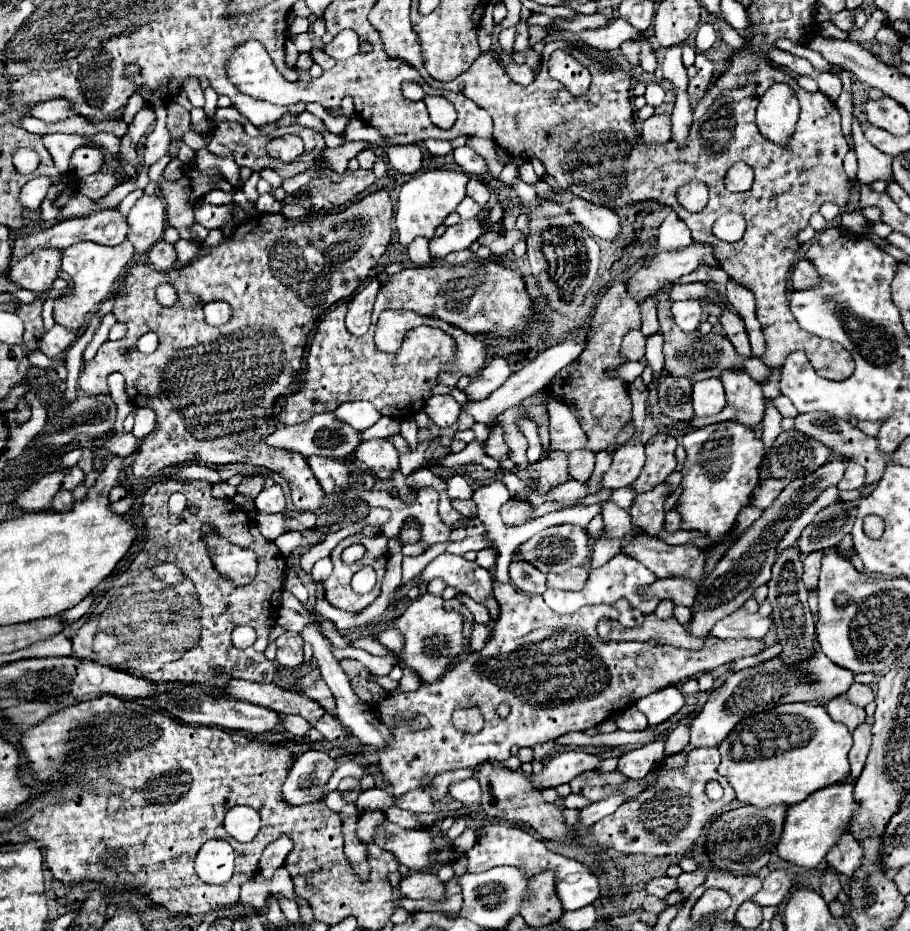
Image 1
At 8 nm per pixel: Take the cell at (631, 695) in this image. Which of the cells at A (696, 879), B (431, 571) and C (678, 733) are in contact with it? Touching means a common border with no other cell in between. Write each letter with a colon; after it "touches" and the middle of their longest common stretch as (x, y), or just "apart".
A: apart
B: touches (496, 600)
C: apart

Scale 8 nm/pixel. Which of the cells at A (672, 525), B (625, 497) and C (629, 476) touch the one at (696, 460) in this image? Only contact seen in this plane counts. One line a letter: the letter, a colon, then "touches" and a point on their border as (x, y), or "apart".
A: touches (680, 515)
B: apart
C: apart

